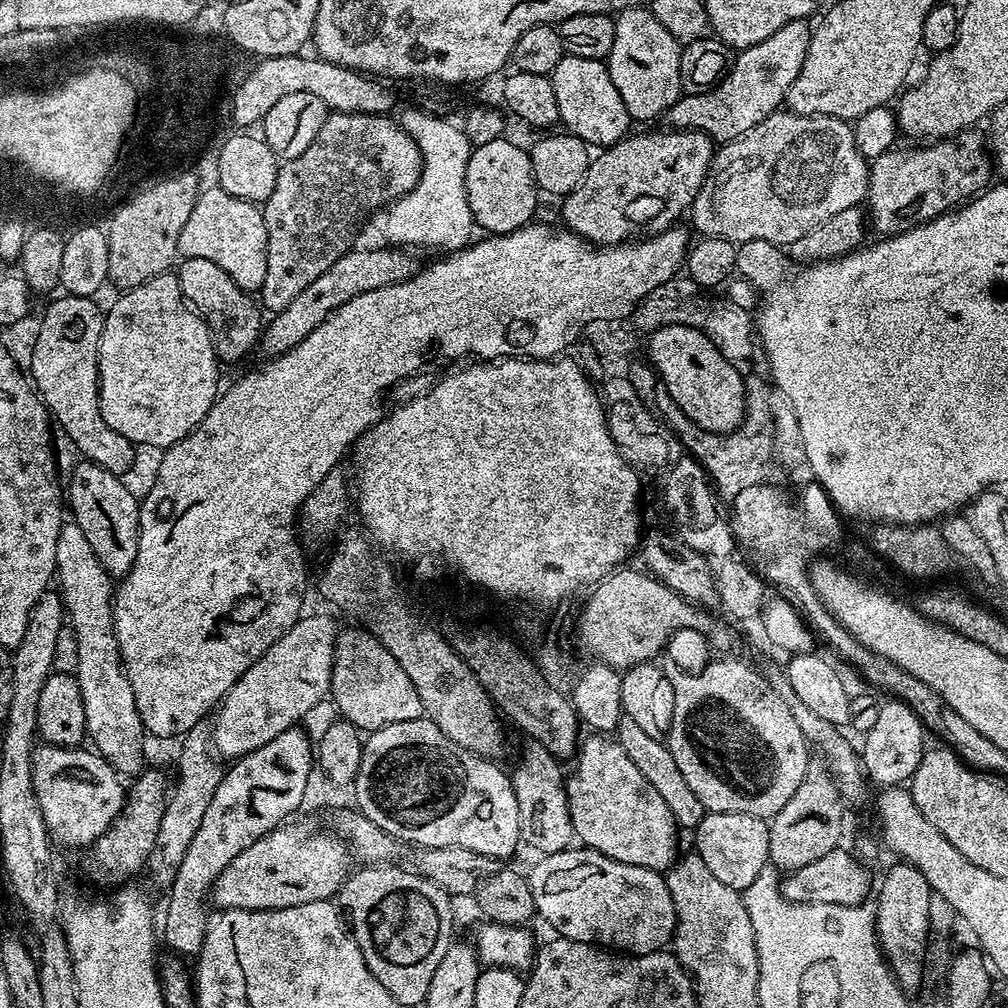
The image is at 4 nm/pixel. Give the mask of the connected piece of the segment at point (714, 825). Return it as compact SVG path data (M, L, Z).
M705 811L702 822L698 822L698 826L694 830L694 836L696 836L695 855L700 856L702 862L706 862L708 869L725 886L730 886L735 892L743 893L744 889L750 886L750 882L754 882L754 878L758 878L758 874L762 874L762 870L769 867L770 830L768 825L769 821L765 817L754 814L726 814L725 812Z

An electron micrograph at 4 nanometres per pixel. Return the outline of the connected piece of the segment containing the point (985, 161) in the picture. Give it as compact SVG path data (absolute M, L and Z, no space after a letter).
M965 130L951 138L912 147L916 148L882 154L868 165L866 216L871 231L873 228L884 238L909 232L927 220L951 212L989 187L994 176L989 145L976 130Z

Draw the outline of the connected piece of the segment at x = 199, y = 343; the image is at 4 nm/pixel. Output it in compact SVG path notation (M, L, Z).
M171 271L158 274L142 286L119 293L112 309L104 312L102 338L98 342L100 409L110 430L118 430L131 444L147 444L162 449L177 444L199 428L221 391L221 361L216 354L212 332L195 308L185 300L178 278Z

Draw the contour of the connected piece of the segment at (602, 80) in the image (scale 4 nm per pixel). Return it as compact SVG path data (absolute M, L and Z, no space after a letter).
M564 55L553 70L552 85L554 95L558 98L558 114L560 124L571 135L577 136L589 146L607 146L617 144L629 135L630 117L626 110L626 102L622 102L622 94L614 87L610 79L608 65L603 60L594 58L574 58Z

